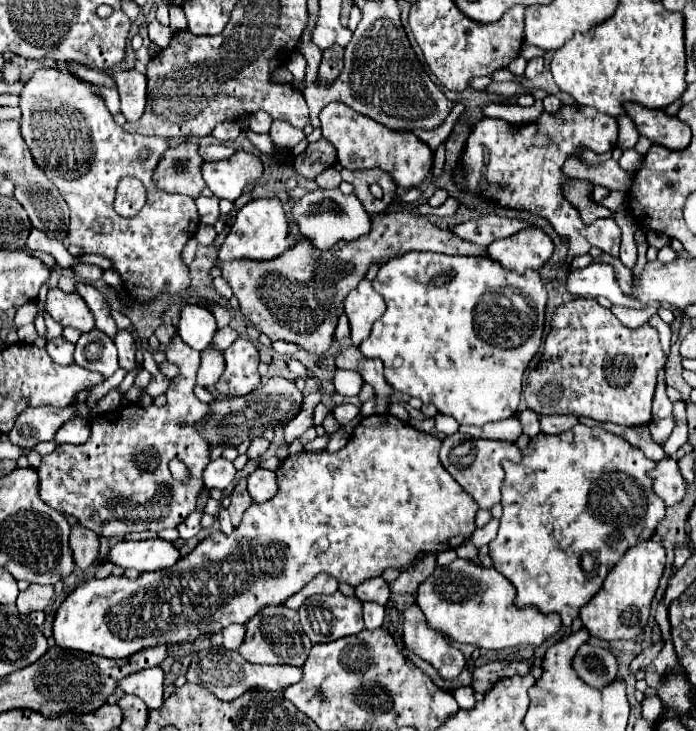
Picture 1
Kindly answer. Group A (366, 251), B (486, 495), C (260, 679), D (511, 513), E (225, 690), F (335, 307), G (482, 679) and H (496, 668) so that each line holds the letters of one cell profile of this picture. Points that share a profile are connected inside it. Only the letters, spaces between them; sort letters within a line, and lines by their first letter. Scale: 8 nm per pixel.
A F
B
C E
D
G H

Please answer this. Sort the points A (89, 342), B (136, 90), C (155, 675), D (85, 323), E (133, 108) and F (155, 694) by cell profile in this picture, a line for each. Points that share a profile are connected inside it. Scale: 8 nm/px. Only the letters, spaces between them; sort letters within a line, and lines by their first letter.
A
B E
C F
D

